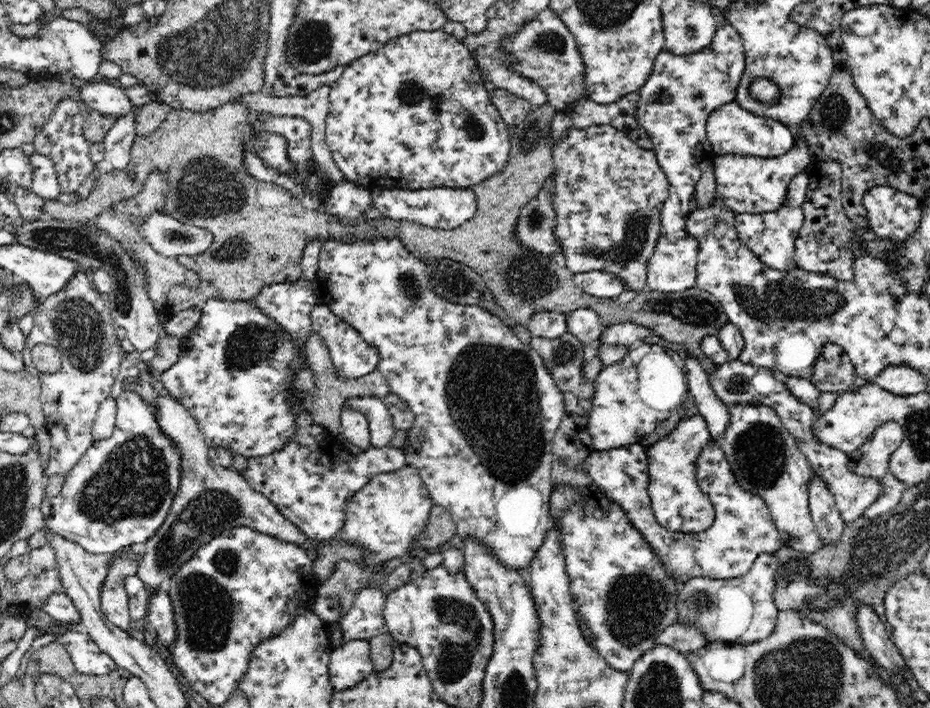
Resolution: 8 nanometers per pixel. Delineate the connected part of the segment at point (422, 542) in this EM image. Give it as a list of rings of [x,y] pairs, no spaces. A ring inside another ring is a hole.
[[[433,505],[425,532],[414,540],[414,546],[427,549],[442,546],[445,542],[449,542],[455,534],[457,534],[457,526],[451,514],[446,511],[446,508]]]

